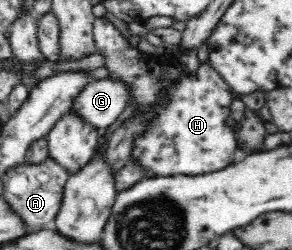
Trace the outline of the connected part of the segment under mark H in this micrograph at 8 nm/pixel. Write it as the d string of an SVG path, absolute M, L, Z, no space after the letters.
M107 18L94 20L93 39L97 52L103 56L103 66L108 70L107 78L127 86L129 94L127 104L132 105L130 108L134 108L134 117L142 119L145 113L154 113L152 118L146 120L146 130L134 136L129 158L133 166L144 170L146 178L194 177L226 169L244 160L246 153L240 151L236 130L228 124L232 114L232 102L236 96L222 75L210 65L210 61L200 63L195 71L188 72L188 75L182 78L170 78L163 76L162 68L164 65L178 65L178 57L166 61L166 58L161 55L151 56L140 51L136 45L132 45L127 38L122 36Z

